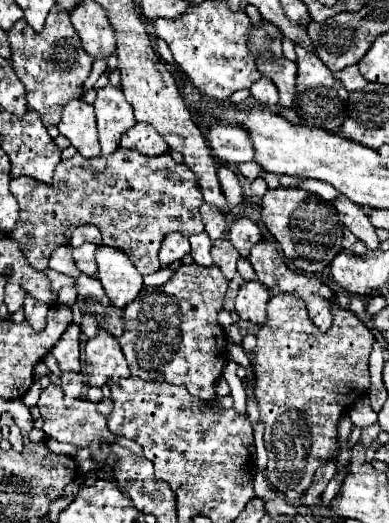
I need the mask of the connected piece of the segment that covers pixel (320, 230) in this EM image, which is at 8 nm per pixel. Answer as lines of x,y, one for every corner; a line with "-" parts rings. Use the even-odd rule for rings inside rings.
283,187
267,190
262,198
262,220
270,234
280,244
284,256
292,264
306,272
322,272
332,258
342,250
342,222
332,202
311,196
298,187

